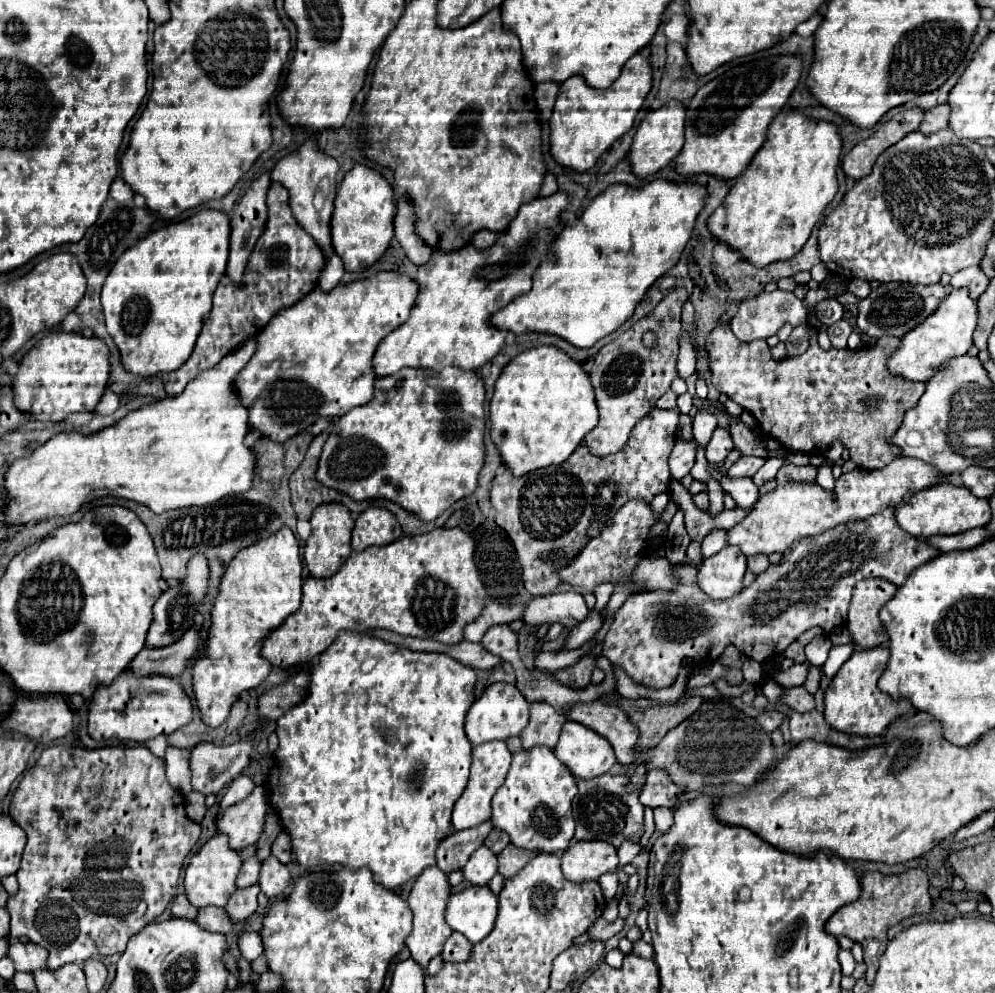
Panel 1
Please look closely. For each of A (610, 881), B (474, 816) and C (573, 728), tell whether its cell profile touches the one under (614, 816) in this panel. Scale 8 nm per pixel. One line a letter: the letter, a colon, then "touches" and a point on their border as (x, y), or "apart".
A: apart
B: apart
C: touches (595, 776)

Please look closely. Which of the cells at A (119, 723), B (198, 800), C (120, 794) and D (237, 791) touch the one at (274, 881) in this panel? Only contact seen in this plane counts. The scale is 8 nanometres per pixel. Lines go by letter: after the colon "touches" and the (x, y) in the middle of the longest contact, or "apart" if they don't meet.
A: apart
B: apart
C: apart
D: apart

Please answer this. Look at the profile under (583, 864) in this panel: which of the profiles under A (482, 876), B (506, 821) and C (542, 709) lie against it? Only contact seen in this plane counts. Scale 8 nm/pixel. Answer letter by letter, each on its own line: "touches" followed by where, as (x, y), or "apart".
A: apart
B: touches (566, 848)
C: apart

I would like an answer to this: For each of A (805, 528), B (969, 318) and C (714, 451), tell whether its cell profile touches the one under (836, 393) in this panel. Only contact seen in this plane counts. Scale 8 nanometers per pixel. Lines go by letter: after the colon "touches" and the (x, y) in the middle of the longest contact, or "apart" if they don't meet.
A: touches (879, 468)
B: touches (900, 375)
C: apart

